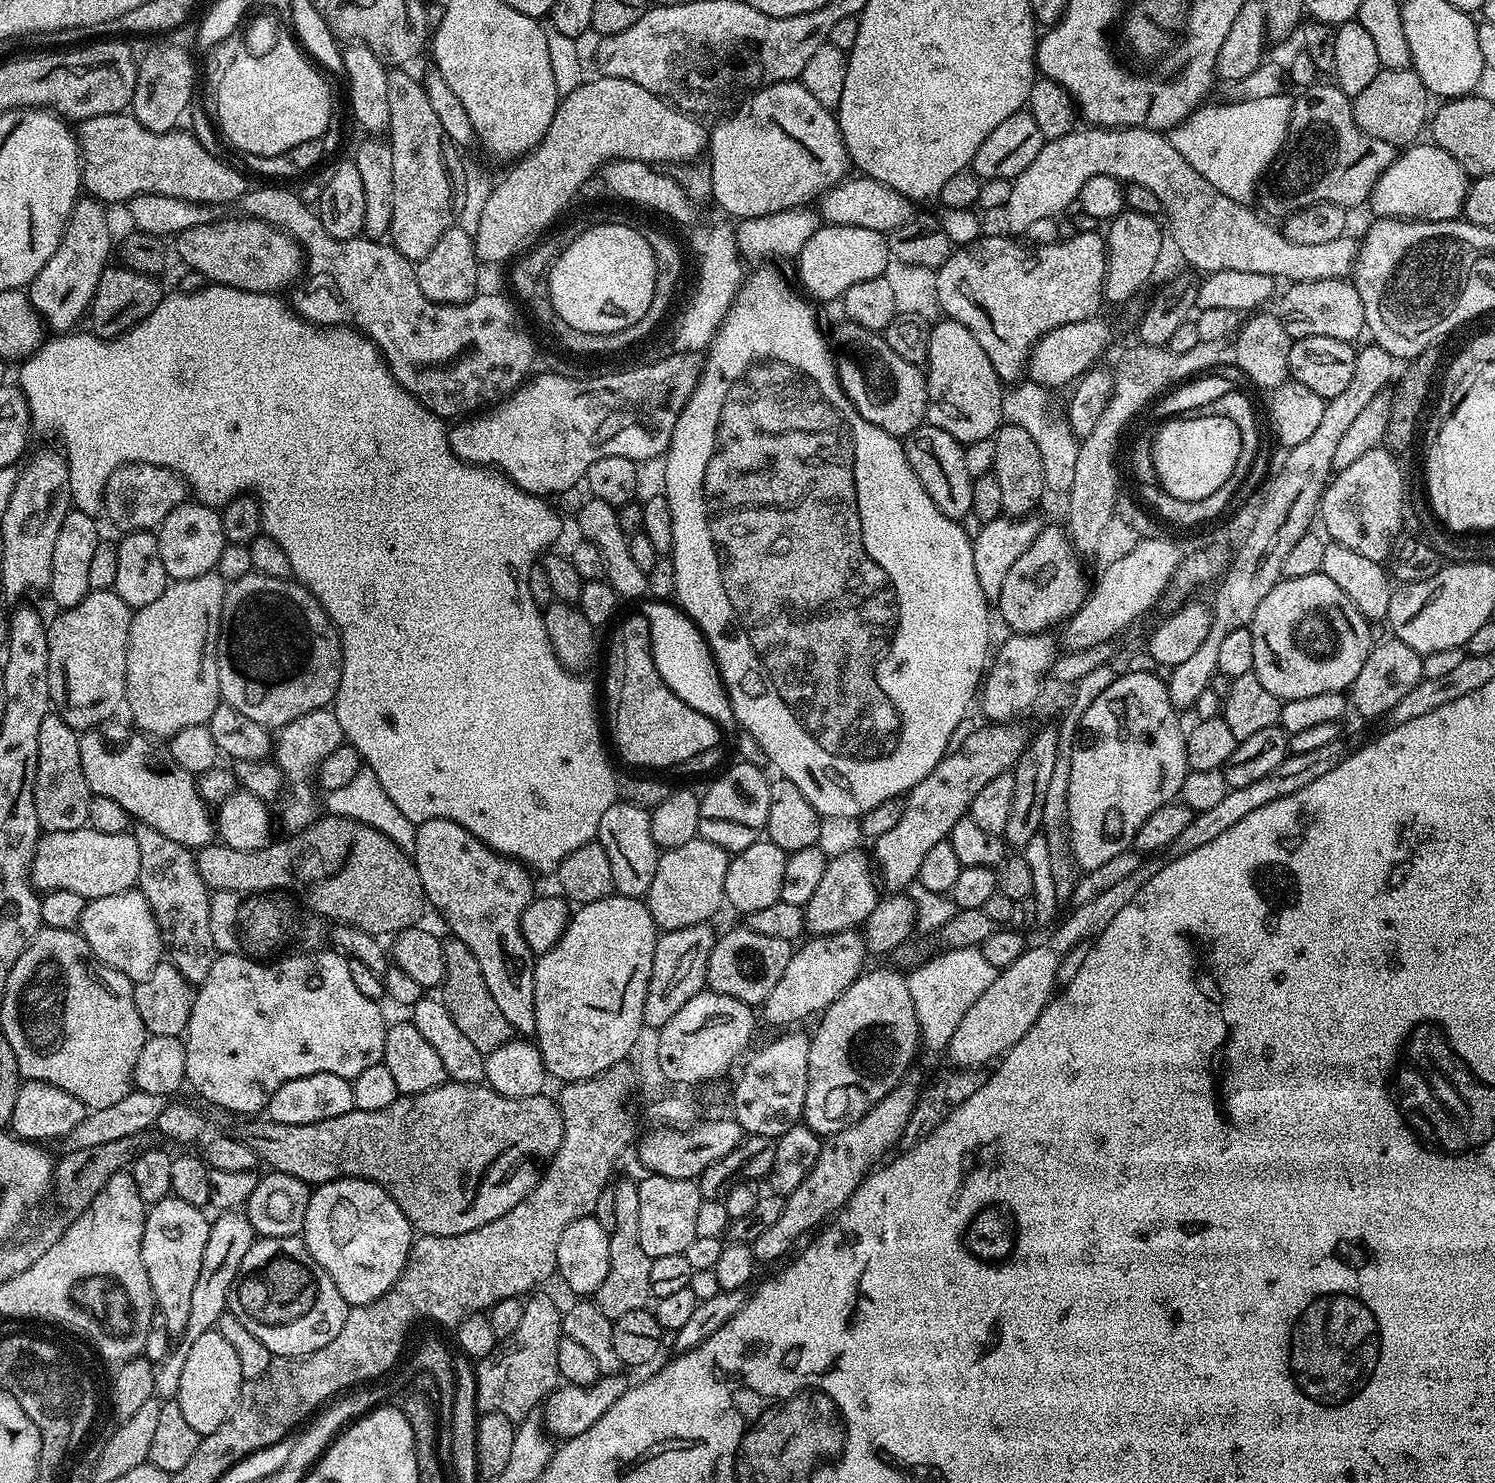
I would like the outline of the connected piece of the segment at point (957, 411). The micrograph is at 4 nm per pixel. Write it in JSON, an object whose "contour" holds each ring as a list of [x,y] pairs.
{"contour":[[[940,318],[940,321],[932,324],[926,379],[927,423],[946,430],[946,434],[965,446],[995,436],[1004,420],[1005,389],[994,366],[990,366],[990,358],[986,358],[986,350],[978,346],[978,338],[974,338],[974,334],[970,334],[962,322]]]}

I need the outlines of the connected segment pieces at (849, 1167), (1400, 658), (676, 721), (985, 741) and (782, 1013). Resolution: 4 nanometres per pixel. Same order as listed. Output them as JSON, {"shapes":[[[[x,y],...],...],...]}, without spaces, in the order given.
{"shapes":[[[[911,1082],[899,1084],[861,1120],[854,1122],[846,1130],[832,1133],[821,1143],[814,1170],[810,1170],[806,1178],[802,1178],[802,1186],[798,1186],[798,1190],[786,1197],[782,1218],[777,1218],[774,1226],[769,1226],[763,1234],[758,1234],[756,1241],[750,1245],[752,1253],[761,1265],[782,1259],[788,1251],[796,1248],[798,1238],[811,1233],[812,1228],[819,1229],[829,1217],[844,1207],[844,1203],[852,1197],[854,1190],[873,1165],[883,1161],[893,1151],[891,1148],[895,1149],[899,1145],[900,1135],[902,1130],[906,1130],[906,1122],[910,1122],[910,1114],[914,1114],[917,1099],[918,1088]]],[[[1387,638],[1380,643],[1373,643],[1366,662],[1362,662],[1362,670],[1358,670],[1358,678],[1354,678],[1350,689],[1351,711],[1368,720],[1376,720],[1379,716],[1380,719],[1387,717],[1402,697],[1410,694],[1410,690],[1414,690],[1414,686],[1418,686],[1418,682],[1423,679],[1421,653],[1406,646],[1406,642]]],[[[636,614],[618,624],[611,629],[602,696],[608,699],[606,724],[612,727],[612,740],[621,758],[628,764],[637,764],[640,770],[672,770],[686,762],[686,758],[694,758],[694,754],[702,754],[702,750],[717,747],[721,743],[722,729],[706,718],[706,714],[682,702],[658,674],[652,660],[652,635],[646,617]]],[[[992,724],[988,727],[977,727],[976,732],[957,751],[943,756],[938,766],[934,766],[934,770],[930,770],[930,774],[926,774],[926,778],[922,778],[922,782],[907,793],[902,822],[886,830],[886,834],[875,837],[873,844],[876,845],[871,852],[874,868],[879,883],[883,887],[885,884],[889,893],[903,893],[907,889],[904,887],[919,877],[926,853],[938,846],[938,842],[949,839],[954,826],[969,815],[974,794],[978,794],[978,790],[982,790],[990,778],[998,778],[998,774],[1009,771],[1022,754],[1026,736],[1014,728],[1015,725]]],[[[856,930],[805,939],[793,951],[782,978],[778,978],[774,990],[770,990],[764,1000],[762,1011],[765,1018],[776,1030],[780,1030],[785,1026],[799,1025],[796,1023],[807,1016],[815,1017],[823,1013],[824,1009],[829,1008],[858,979],[861,972],[865,971],[864,956],[866,957],[864,938]]]]}

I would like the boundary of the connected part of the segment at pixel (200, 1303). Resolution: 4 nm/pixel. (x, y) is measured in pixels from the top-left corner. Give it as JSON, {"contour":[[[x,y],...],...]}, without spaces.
{"contour":[[[243,1211],[220,1212],[217,1217],[217,1220],[211,1221],[212,1229],[202,1256],[202,1270],[198,1270],[198,1282],[194,1282],[186,1330],[178,1338],[175,1347],[166,1354],[166,1358],[155,1365],[154,1393],[160,1398],[175,1398],[178,1394],[178,1381],[182,1378],[184,1363],[190,1355],[190,1346],[194,1346],[194,1341],[200,1335],[213,1331],[219,1325],[222,1314],[228,1311],[228,1293],[234,1286],[234,1278],[238,1278],[242,1258],[246,1258],[246,1250],[250,1250],[252,1241],[257,1239],[256,1231],[250,1226]]]}

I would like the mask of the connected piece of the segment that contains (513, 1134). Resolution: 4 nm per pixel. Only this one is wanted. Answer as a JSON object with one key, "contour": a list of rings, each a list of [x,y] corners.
{"contour":[[[445,1082],[434,1090],[426,1090],[422,1094],[399,1095],[394,1102],[390,1102],[390,1106],[386,1106],[386,1110],[366,1110],[365,1112],[353,1110],[342,1114],[338,1118],[326,1118],[322,1122],[279,1124],[267,1118],[261,1120],[258,1124],[250,1125],[245,1132],[242,1132],[242,1136],[243,1139],[248,1141],[248,1145],[255,1150],[257,1157],[263,1163],[264,1160],[268,1163],[267,1167],[271,1171],[290,1174],[309,1186],[319,1186],[328,1184],[332,1180],[343,1180],[345,1178],[373,1180],[388,1191],[390,1198],[394,1198],[394,1202],[398,1202],[402,1214],[406,1214],[406,1218],[412,1223],[413,1229],[425,1236],[470,1234],[470,1230],[478,1230],[478,1226],[486,1226],[486,1222],[494,1222],[494,1218],[502,1218],[502,1214],[514,1210],[514,1206],[518,1206],[518,1202],[522,1202],[522,1198],[526,1198],[526,1194],[530,1194],[530,1190],[534,1190],[534,1186],[540,1181],[546,1162],[551,1160],[558,1150],[564,1133],[564,1119],[560,1113],[560,1105],[553,1097],[551,1100],[548,1094],[541,1094],[530,1098],[506,1098],[495,1092],[493,1088],[489,1088],[487,1083],[484,1082],[479,1084]]]}

